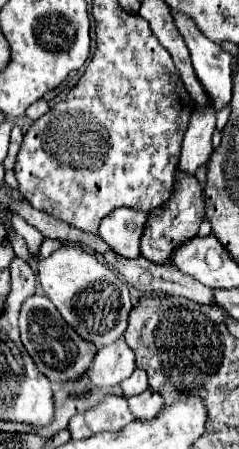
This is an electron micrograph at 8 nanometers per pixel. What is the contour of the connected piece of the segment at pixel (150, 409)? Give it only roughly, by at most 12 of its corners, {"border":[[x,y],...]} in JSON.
{"border":[[147,389],[129,399],[135,419],[147,421],[163,409],[159,393]]}

